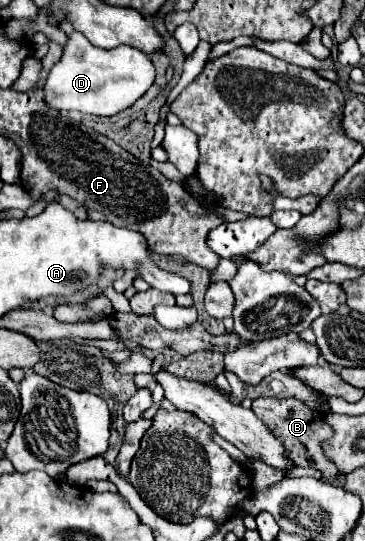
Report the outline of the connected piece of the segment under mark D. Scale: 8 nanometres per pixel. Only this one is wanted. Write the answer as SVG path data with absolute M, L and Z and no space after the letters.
M72 32L64 46L62 58L52 66L44 86L44 100L56 110L78 110L94 116L114 116L130 108L154 82L154 66L150 58L130 46L100 50L92 46L84 34Z

